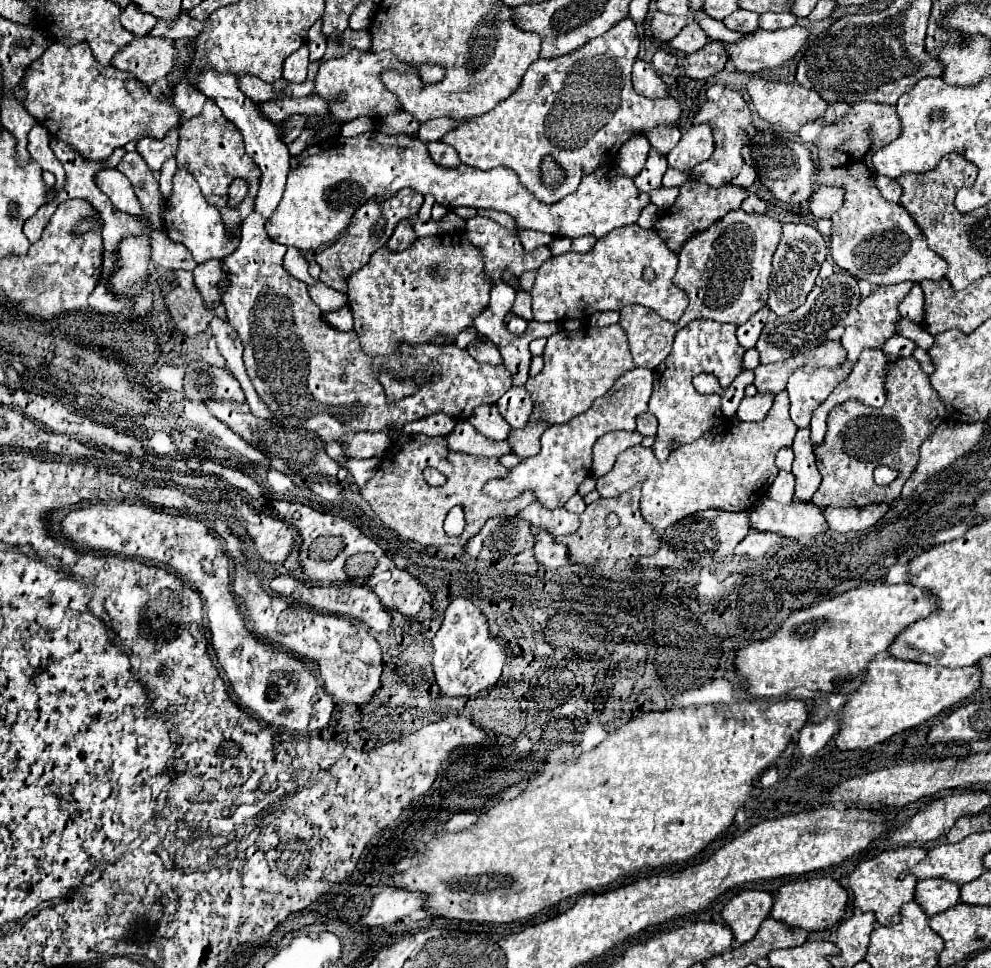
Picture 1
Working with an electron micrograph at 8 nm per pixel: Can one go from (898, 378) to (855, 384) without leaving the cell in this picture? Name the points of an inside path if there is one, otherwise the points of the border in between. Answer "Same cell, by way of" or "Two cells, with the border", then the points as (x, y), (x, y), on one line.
Two cells, with the border (887, 400), (885, 382), (887, 376), (889, 375), (889, 372), (891, 371), (891, 368), (893, 368), (894, 366), (895, 359)

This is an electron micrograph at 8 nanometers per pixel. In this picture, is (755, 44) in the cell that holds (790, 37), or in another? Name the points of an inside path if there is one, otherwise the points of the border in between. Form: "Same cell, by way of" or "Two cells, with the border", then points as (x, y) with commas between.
Same cell, by way of (772, 38)

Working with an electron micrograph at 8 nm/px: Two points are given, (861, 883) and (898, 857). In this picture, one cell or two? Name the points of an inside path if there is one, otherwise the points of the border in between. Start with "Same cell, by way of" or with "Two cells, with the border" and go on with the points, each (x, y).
Same cell, by way of (883, 875)

